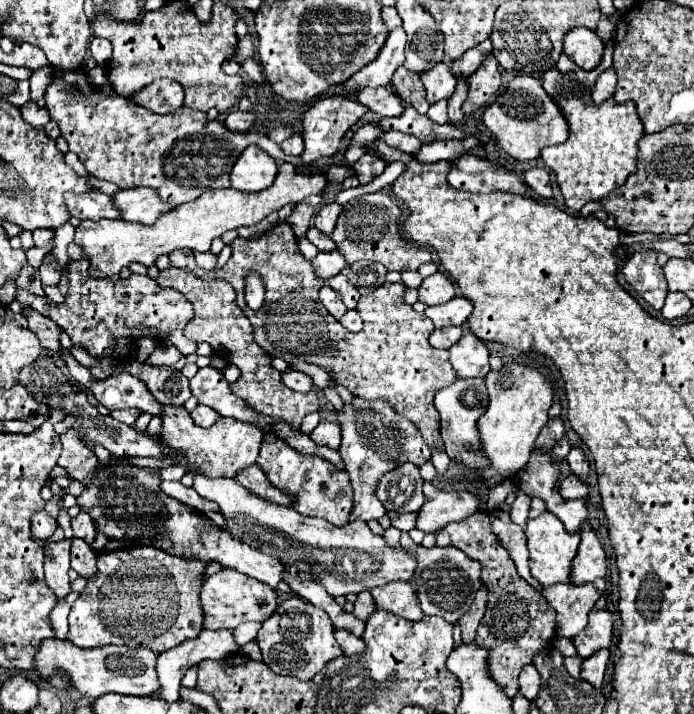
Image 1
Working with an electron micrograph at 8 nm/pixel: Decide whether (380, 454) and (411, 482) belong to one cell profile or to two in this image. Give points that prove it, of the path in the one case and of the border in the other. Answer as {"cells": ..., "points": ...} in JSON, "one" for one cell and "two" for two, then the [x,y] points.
{"cells":"two","points":[[386,511],[383,503],[377,498],[376,491],[379,480],[387,472],[394,470],[397,466],[401,466],[401,464],[411,463],[420,467]]}

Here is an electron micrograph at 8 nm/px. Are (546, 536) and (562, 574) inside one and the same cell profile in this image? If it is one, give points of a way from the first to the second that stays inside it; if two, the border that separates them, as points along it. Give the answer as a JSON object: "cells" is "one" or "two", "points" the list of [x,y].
{"cells":"one","points":[[552,555]]}

